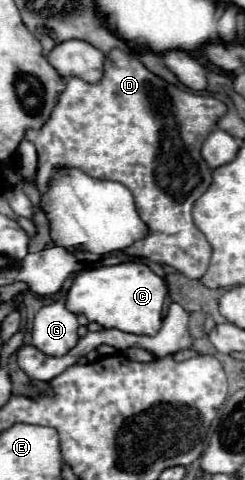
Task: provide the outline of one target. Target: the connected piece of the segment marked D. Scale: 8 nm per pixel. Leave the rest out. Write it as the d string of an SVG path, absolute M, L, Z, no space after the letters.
M119 48L107 54L105 74L101 82L87 84L75 76L67 76L63 80L65 88L59 94L59 104L55 104L49 120L41 128L29 128L25 132L25 140L33 142L39 154L37 188L41 192L45 190L51 168L55 166L75 166L93 178L125 184L135 196L141 220L149 226L149 236L135 242L129 250L125 250L125 254L173 266L187 278L199 280L205 274L211 258L211 246L191 218L193 202L209 188L211 178L211 170L201 158L199 148L201 142L209 136L209 132L215 128L217 120L225 114L225 104L215 96L181 90L179 86L161 80L159 76L149 72L137 58L129 56Z

